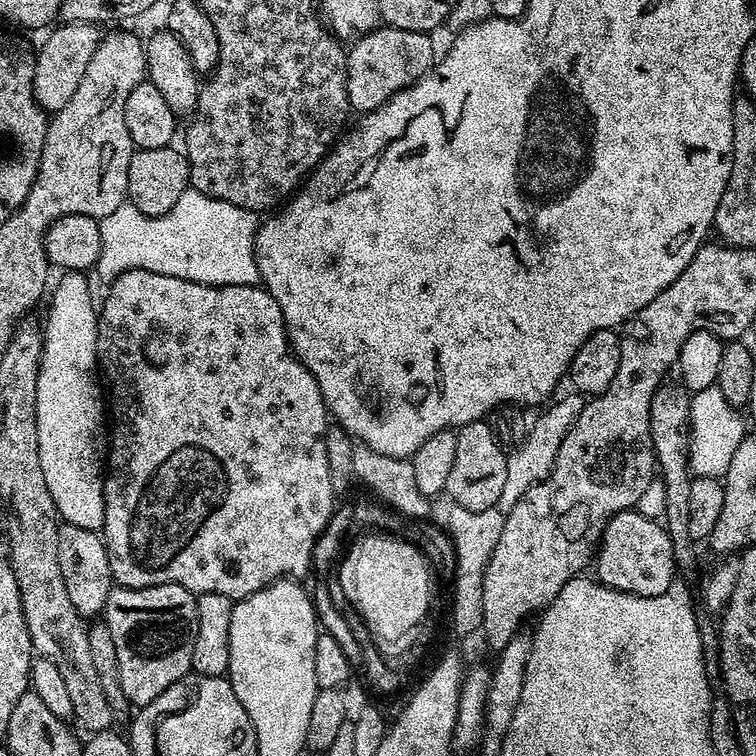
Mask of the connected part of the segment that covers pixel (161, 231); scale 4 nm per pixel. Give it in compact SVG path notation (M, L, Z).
M189 190L174 202L174 206L161 216L147 216L139 212L131 202L126 202L114 210L114 214L100 220L102 250L96 259L94 272L111 282L128 268L141 268L174 278L186 278L199 284L213 284L221 288L229 284L260 284L260 271L256 265L256 230L258 220L244 208L236 208L225 200L215 200L195 190Z

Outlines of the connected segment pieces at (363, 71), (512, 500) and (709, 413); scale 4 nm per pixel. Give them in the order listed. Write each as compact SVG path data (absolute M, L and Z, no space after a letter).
M377 26L364 36L353 39L346 52L348 57L346 90L349 105L355 111L357 108L357 113L360 114L372 112L385 104L395 92L410 87L434 63L432 39L427 32L387 26Z
M571 395L564 396L561 400L553 399L543 409L545 412L537 420L533 419L531 421L524 439L511 449L508 456L508 465L506 466L506 483L498 505L500 512L507 514L518 502L518 498L522 498L522 494L526 494L526 490L530 490L530 486L542 483L552 473L552 467L558 458L558 446L562 446L562 438L566 438L570 426L574 426L578 414L584 409L586 403L583 395Z
M716 386L691 393L688 402L689 433L686 445L686 468L688 464L693 477L724 478L726 476L730 469L730 462L733 461L734 452L746 435L743 419L745 420L745 417L742 415L741 409L731 405Z

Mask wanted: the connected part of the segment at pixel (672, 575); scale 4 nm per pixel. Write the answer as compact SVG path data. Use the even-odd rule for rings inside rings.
M629 510L608 521L599 549L594 557L595 579L607 588L616 588L619 592L633 592L635 596L657 596L668 589L677 579L674 546L668 537L667 527L659 519L642 515L640 511Z

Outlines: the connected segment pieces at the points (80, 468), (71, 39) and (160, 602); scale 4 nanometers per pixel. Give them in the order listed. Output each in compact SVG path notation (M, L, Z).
M65 271L63 273L64 276L60 281L55 284L51 289L52 292L52 305L48 308L48 321L45 322L44 328L42 324L42 335L44 338L44 353L40 355L40 373L38 374L38 378L36 379L36 421L38 422L38 458L42 462L42 474L46 477L46 490L50 490L50 498L54 498L54 506L56 507L56 511L58 513L59 519L66 524L73 524L74 526L82 526L86 530L90 530L91 532L100 532L104 526L104 476L102 475L102 448L100 452L100 392L102 396L102 388L96 385L96 376L98 380L98 361L96 358L96 339L98 338L98 330L96 329L96 321L98 319L98 308L94 303L92 305L92 288L88 285L87 275L84 272L70 272Z
M65 24L60 28L53 27L44 40L40 52L35 53L36 73L32 89L40 107L49 114L55 114L70 102L74 90L78 90L78 82L82 82L82 74L86 74L86 66L90 66L90 58L94 58L94 50L100 45L102 36L94 24Z
M177 584L149 588L113 587L102 613L117 651L118 676L132 706L154 702L162 690L192 672L194 634L198 634L196 596Z

